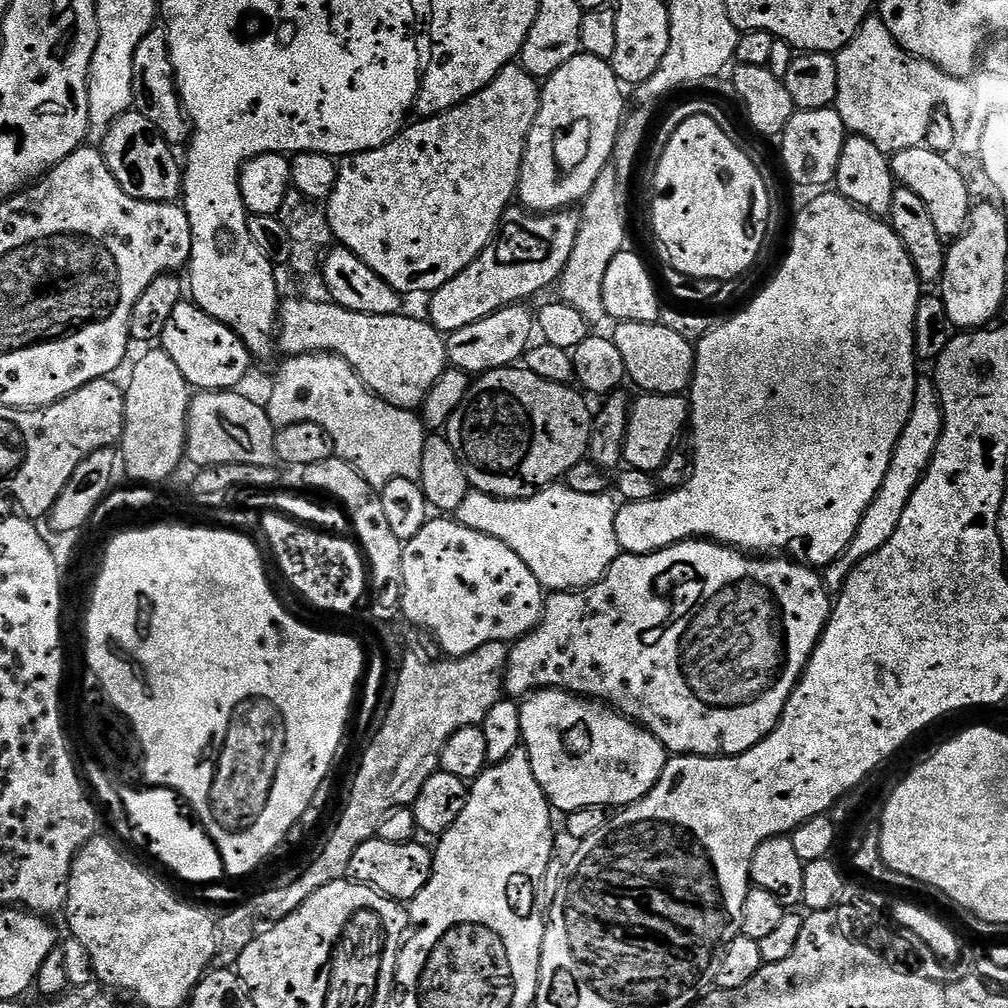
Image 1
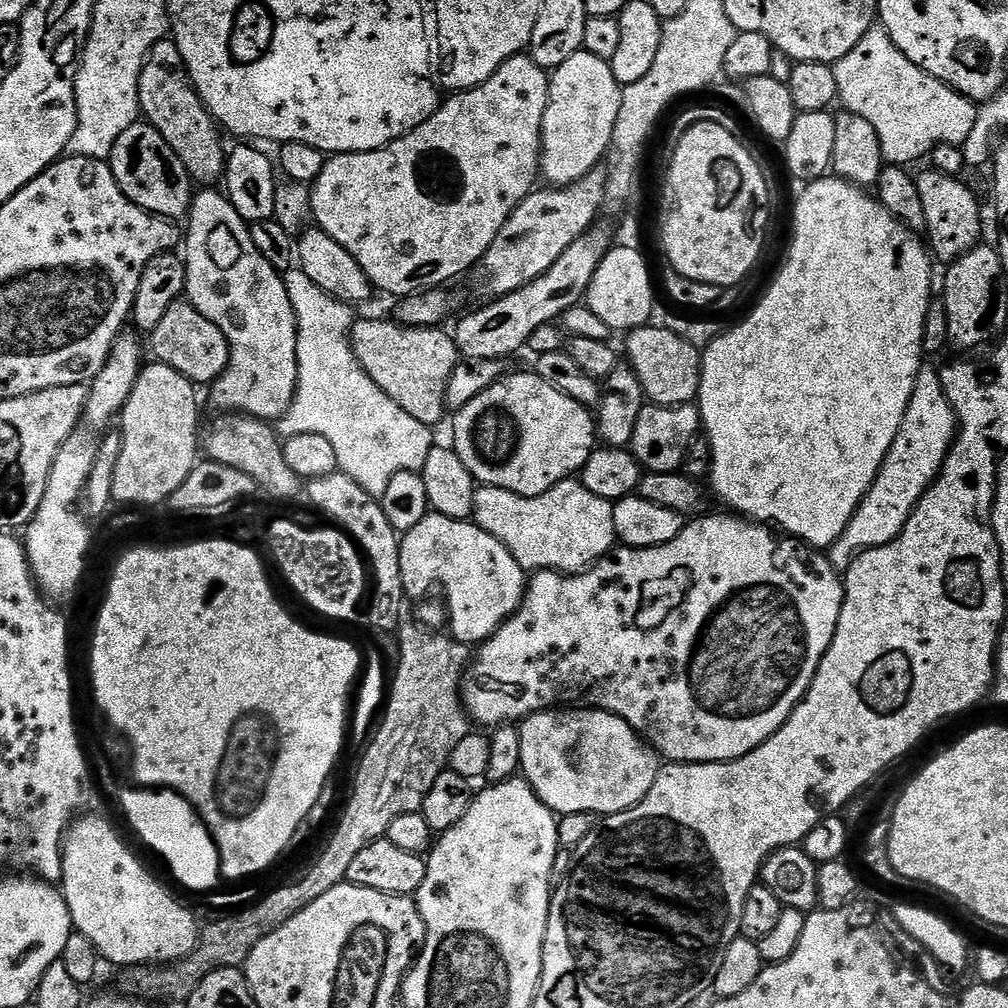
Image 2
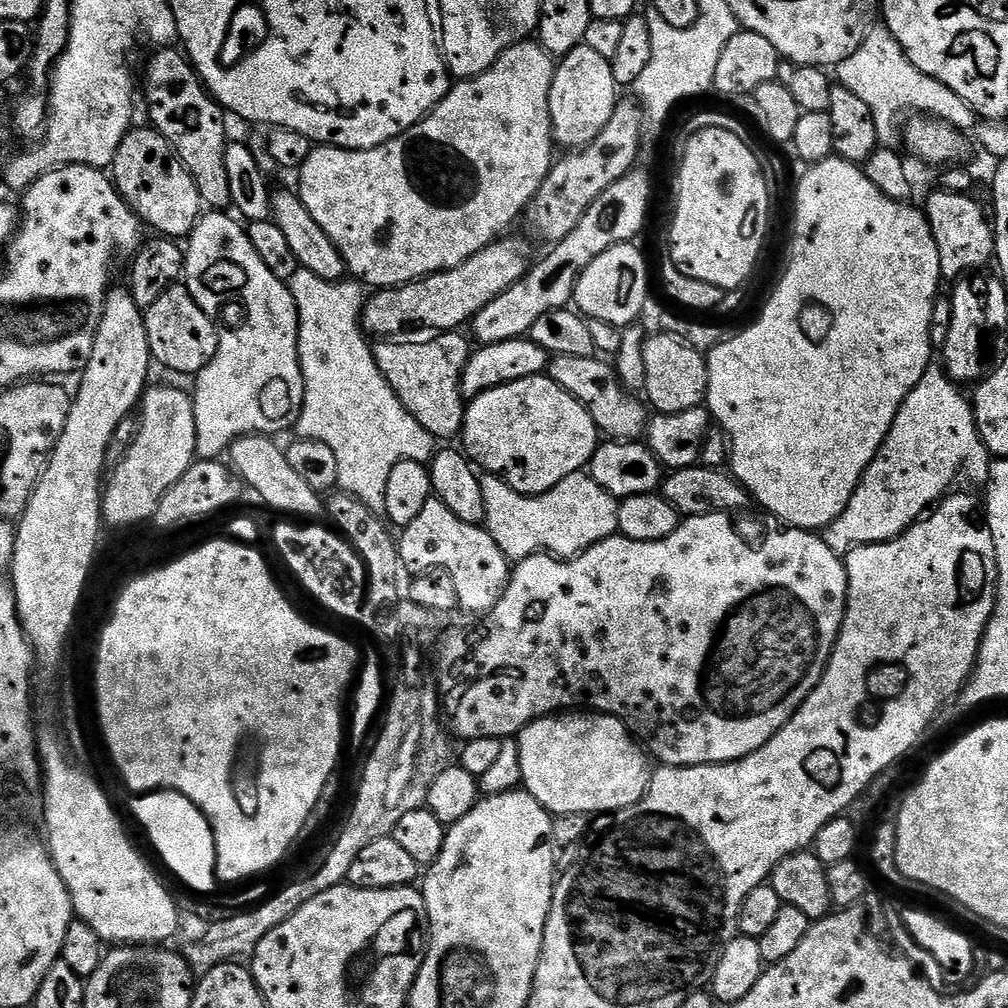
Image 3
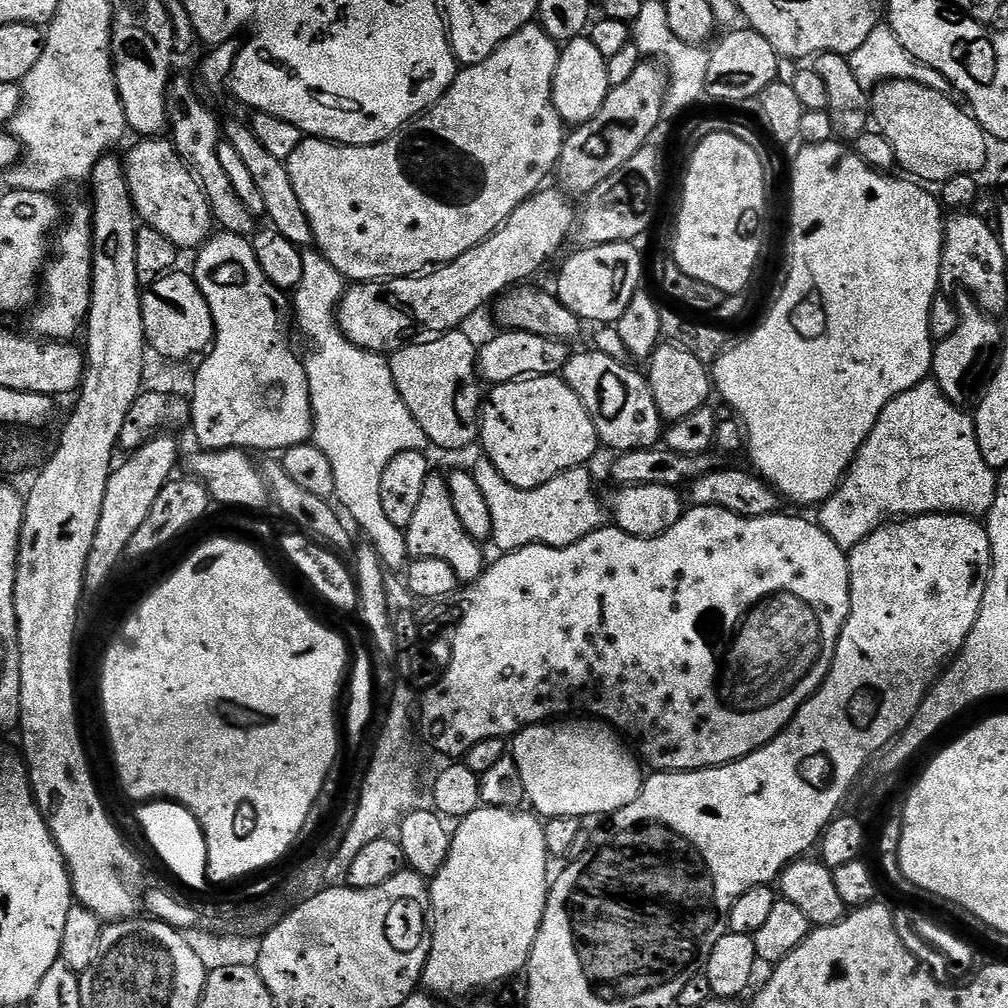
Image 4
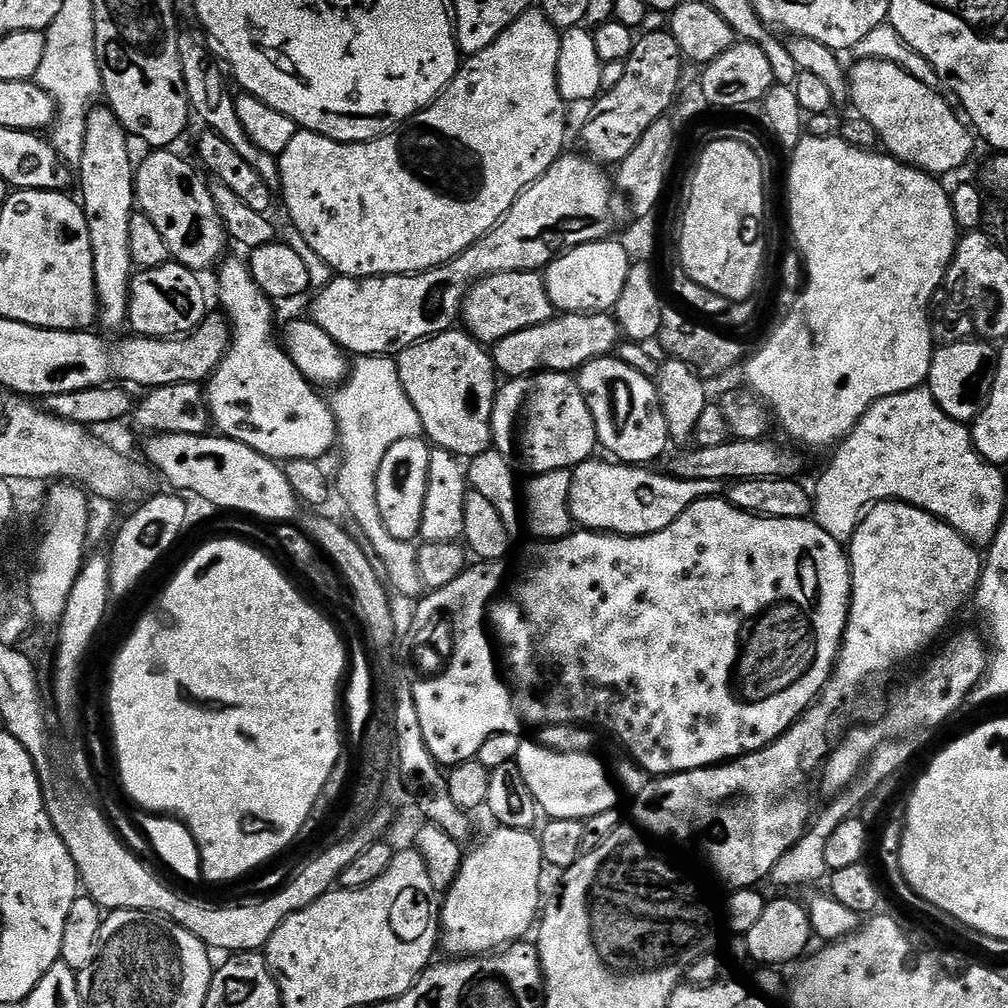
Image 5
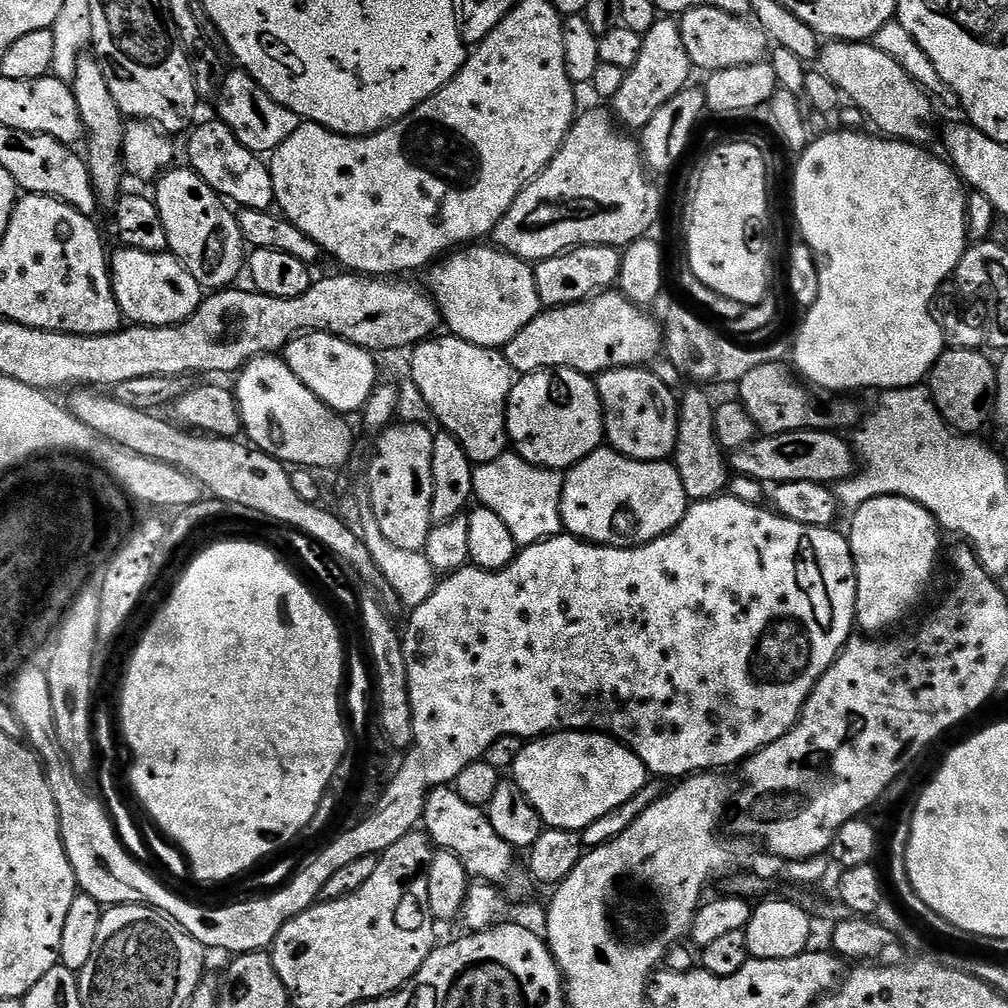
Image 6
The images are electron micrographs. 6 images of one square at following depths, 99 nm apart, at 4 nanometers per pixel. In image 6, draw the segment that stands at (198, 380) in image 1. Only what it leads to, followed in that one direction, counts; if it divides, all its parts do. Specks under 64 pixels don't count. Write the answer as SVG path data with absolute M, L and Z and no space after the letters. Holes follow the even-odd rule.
M123 246L117 249L117 252L113 251L110 256L110 275L116 305L120 307L121 317L125 321L145 328L161 328L171 324L183 324L194 314L194 310L198 310L202 299L200 283L186 271L171 252L147 252Z

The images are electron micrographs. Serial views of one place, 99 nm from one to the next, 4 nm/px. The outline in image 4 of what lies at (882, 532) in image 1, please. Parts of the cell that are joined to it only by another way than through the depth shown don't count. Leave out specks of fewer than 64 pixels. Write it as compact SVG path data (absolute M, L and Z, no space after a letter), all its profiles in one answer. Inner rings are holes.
M929 378L895 396L882 410L836 493L819 505L818 523L839 548L851 550L886 518L929 514L983 517L994 506L997 479L982 458L975 419L950 402L935 379Z

